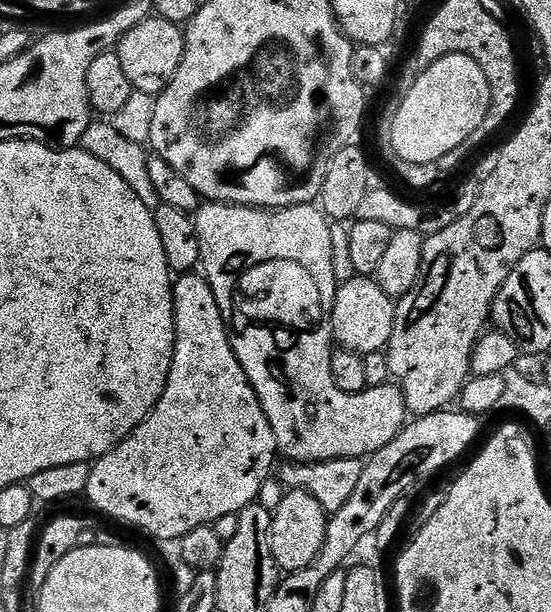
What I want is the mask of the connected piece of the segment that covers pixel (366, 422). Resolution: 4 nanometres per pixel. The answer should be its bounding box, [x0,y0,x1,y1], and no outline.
[193,201,404,463]

